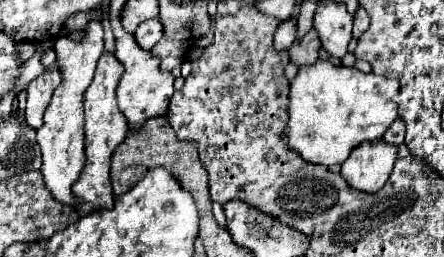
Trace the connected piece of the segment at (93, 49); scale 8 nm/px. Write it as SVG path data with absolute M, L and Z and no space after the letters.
M91 21L91 25L87 27L87 37L83 41L59 37L53 47L57 51L63 81L53 93L53 99L43 117L43 125L37 129L37 143L43 153L43 167L45 167L43 179L47 189L59 203L75 205L79 199L75 197L71 187L85 167L85 157L81 155L81 147L84 147L83 96L95 75L99 55L103 53L103 27L99 21Z

